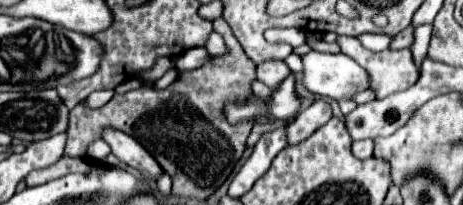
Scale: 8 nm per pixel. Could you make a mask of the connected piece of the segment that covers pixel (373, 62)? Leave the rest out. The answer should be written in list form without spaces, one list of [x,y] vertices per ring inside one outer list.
[[[338,36],[338,44],[346,56],[354,58],[362,68],[368,70],[372,78],[370,88],[378,98],[386,98],[392,92],[404,90],[406,84],[416,82],[416,66],[408,48],[370,52],[350,36]]]

